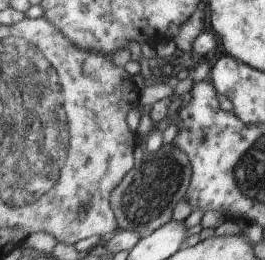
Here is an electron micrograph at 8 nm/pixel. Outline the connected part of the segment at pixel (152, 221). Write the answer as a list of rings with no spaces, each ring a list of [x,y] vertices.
[[[176,144],[163,145],[155,153],[146,153],[141,163],[129,171],[129,179],[117,187],[117,195],[113,195],[112,210],[117,211],[121,229],[135,231],[143,238],[163,227],[171,219],[175,205],[188,193],[192,175],[192,161]]]

